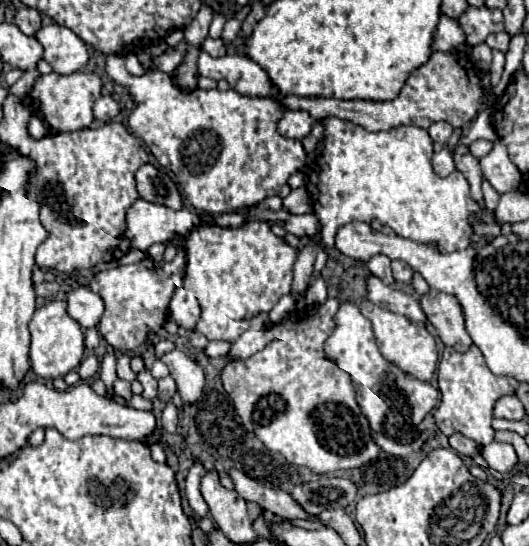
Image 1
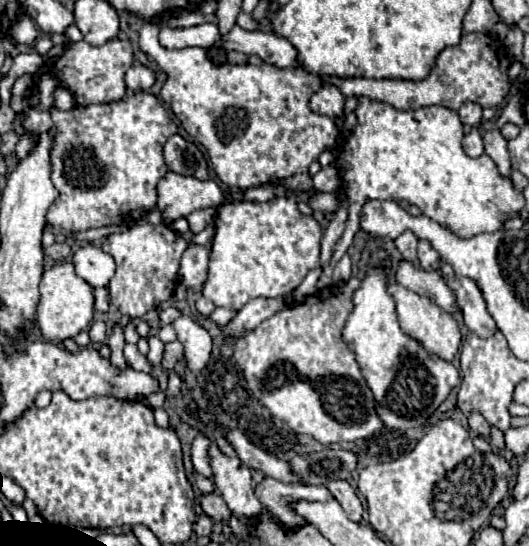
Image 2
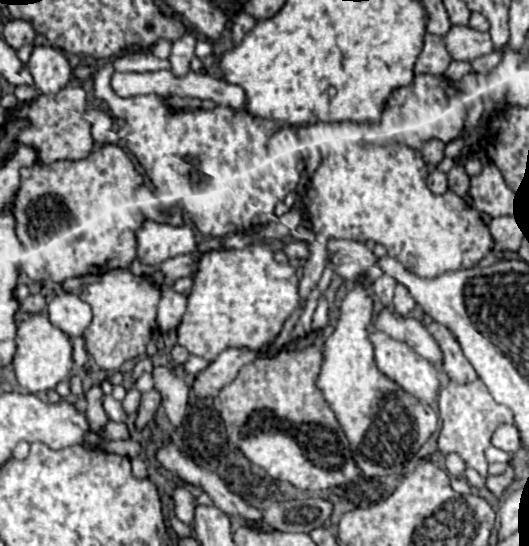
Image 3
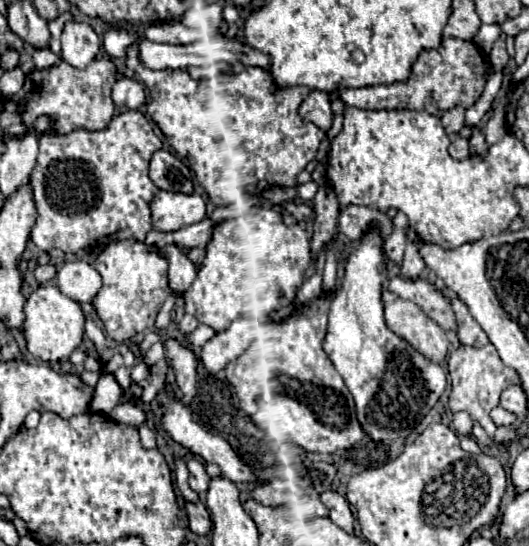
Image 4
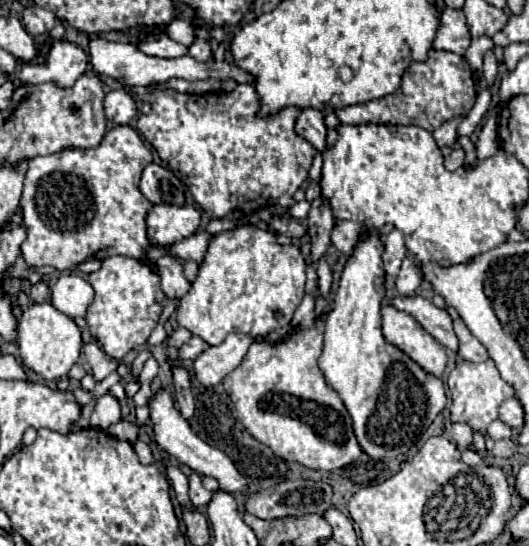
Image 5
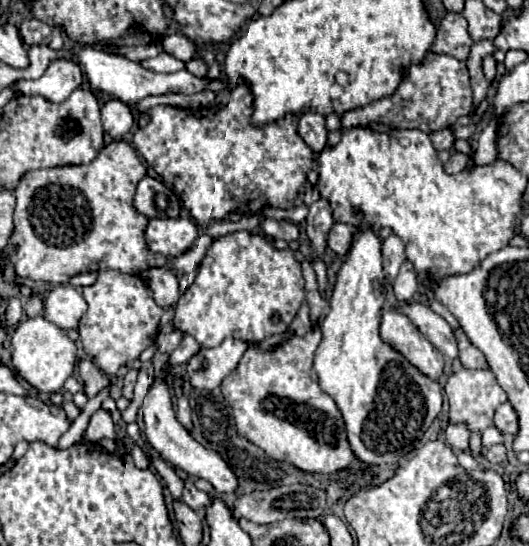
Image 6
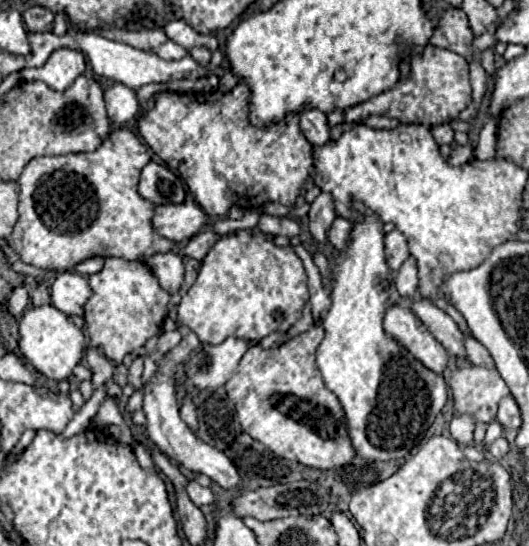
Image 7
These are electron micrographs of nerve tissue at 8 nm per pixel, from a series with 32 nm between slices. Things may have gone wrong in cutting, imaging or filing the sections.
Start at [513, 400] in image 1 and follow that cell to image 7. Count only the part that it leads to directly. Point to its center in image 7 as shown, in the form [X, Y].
[509, 416]

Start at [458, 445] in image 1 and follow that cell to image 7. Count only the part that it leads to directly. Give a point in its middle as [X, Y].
[462, 425]

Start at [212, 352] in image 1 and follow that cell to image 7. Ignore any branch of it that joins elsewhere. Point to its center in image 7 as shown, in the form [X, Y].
[160, 402]

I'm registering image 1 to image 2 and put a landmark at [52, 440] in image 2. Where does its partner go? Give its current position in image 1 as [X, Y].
[48, 480]

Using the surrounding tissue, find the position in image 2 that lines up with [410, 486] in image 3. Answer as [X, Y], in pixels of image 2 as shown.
[431, 440]

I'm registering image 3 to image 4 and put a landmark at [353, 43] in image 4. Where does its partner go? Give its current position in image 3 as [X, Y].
[324, 79]

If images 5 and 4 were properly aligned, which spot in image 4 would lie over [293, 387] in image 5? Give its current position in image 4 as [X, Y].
[294, 369]

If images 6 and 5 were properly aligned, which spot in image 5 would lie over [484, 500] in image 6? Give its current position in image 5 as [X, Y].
[489, 494]

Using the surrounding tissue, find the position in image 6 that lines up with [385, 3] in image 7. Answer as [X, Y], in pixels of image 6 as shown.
[386, 8]

